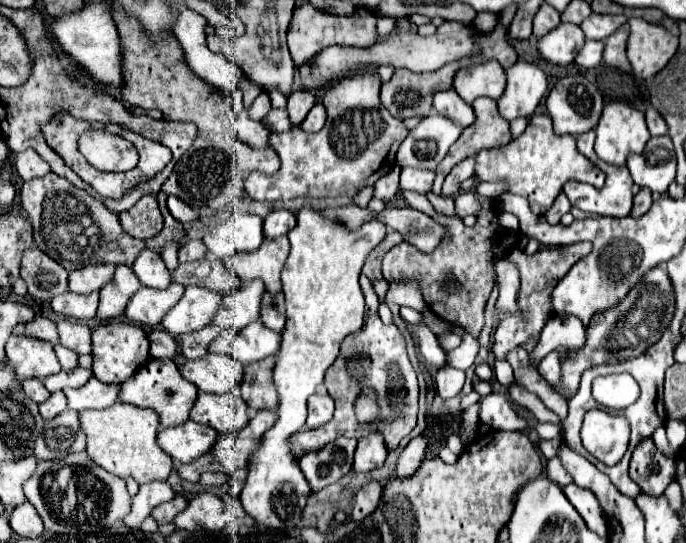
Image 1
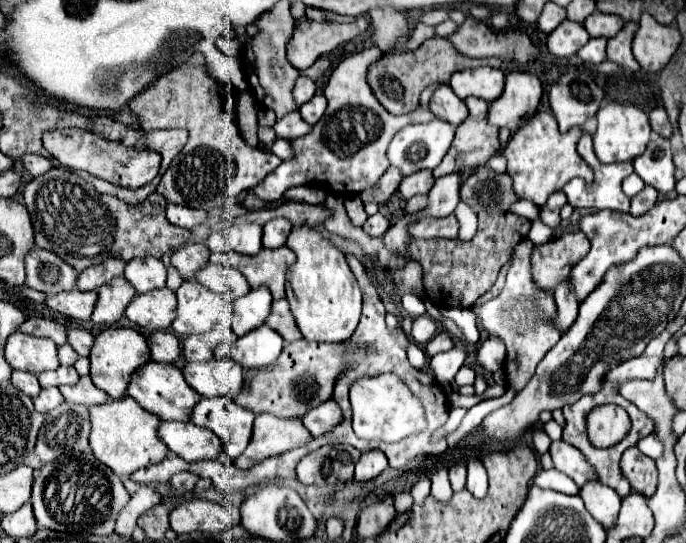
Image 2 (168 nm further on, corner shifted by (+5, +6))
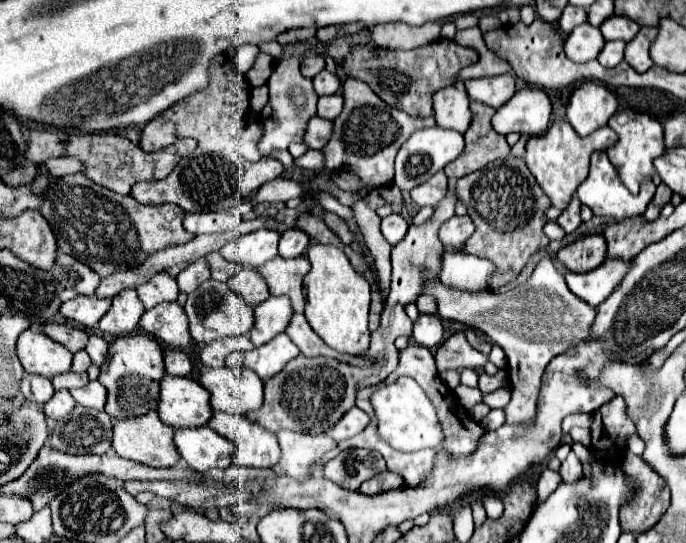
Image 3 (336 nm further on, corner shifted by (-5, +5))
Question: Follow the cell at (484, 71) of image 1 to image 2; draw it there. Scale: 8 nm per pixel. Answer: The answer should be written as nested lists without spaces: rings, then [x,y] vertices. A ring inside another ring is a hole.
[[[483,66],[483,68],[455,72],[451,76],[449,86],[461,100],[465,100],[467,96],[475,96],[485,102],[493,102],[501,96],[503,82],[505,82],[505,74],[501,70]]]

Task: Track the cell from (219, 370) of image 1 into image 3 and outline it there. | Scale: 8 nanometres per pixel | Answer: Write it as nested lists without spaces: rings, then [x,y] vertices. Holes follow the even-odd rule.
[[[247,367],[207,369],[199,383],[211,395],[211,407],[233,415],[247,415],[263,403],[263,381]]]

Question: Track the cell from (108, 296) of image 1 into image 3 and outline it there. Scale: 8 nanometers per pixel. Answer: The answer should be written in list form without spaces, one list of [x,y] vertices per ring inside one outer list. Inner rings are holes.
[[[125,289],[113,297],[111,309],[99,321],[99,329],[105,333],[111,333],[115,337],[127,335],[137,327],[143,311],[145,311],[145,307],[143,307],[143,303],[139,303],[137,291]]]

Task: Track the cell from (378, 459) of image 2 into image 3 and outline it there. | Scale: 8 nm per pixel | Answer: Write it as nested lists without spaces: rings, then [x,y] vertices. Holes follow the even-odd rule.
[[[383,471],[375,477],[371,477],[369,481],[365,481],[359,491],[365,493],[365,495],[377,495],[379,491],[389,491],[389,489],[395,489],[395,487],[401,487],[405,481],[403,477],[399,477],[395,471]]]

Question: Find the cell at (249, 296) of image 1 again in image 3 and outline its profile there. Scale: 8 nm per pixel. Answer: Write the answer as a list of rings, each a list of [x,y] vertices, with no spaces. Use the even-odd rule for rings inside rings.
[[[287,295],[269,297],[255,307],[255,325],[251,329],[251,341],[255,347],[273,339],[273,335],[283,333],[291,319],[291,303]]]

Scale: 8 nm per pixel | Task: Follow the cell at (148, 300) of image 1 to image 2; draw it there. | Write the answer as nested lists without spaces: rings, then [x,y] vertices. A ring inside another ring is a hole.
[[[169,288],[139,294],[131,300],[125,316],[145,330],[169,330],[175,318],[175,294]]]

